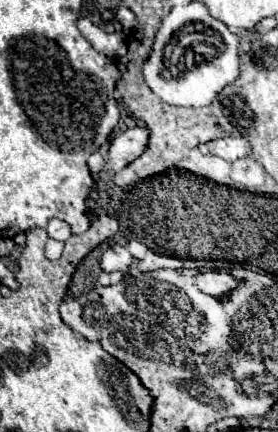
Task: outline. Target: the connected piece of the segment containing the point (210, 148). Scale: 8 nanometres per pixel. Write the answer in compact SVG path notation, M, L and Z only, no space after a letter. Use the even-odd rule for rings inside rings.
M224 137L200 145L200 151L206 155L218 155L226 161L236 161L240 157L248 157L252 153L252 147L244 137Z

